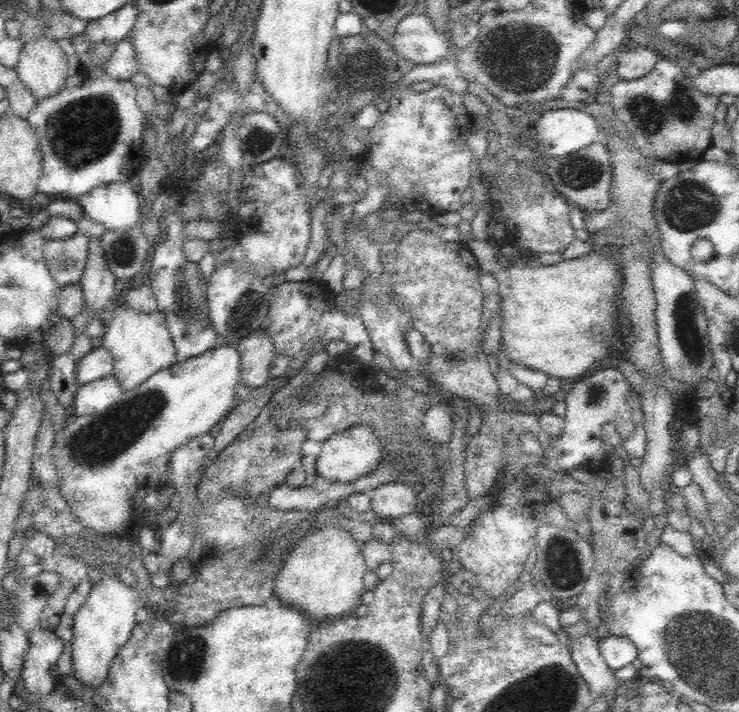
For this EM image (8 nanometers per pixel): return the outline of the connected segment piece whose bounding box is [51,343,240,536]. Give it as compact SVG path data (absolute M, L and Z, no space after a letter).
M235 343L208 349L198 356L158 370L136 388L124 391L104 413L72 416L62 432L57 434L51 455L56 467L57 487L76 520L102 536L114 536L120 528L141 518L146 510L144 496L170 485L168 476L172 470L172 454L194 438L211 432L210 429L235 406L234 389L240 385L239 364L240 353Z

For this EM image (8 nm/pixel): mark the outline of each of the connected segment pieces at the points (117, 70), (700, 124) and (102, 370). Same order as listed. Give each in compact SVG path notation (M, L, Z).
M127 39L115 42L114 51L103 64L103 73L112 80L130 80L137 73L136 53Z
M662 57L655 64L654 70L636 80L611 80L610 105L614 109L618 120L621 120L632 136L635 146L650 159L681 163L701 159L703 153L713 145L710 130L714 126L715 112L719 98L710 94L702 94L693 83L693 77L687 74L682 64L670 58Z
M102 346L94 347L77 362L76 376L80 386L90 384L112 373L112 355Z

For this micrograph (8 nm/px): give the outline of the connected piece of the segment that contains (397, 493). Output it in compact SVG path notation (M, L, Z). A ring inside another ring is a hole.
M406 481L381 484L376 487L371 496L371 510L379 520L389 521L420 511L418 503L416 503L416 489Z

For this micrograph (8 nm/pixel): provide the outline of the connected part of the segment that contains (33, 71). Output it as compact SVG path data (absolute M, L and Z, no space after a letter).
M44 35L23 43L15 66L17 78L28 87L28 90L32 92L36 100L58 94L65 85L65 80L69 77L66 74L67 70L68 56L64 53L62 46L58 44L56 39L51 39Z

